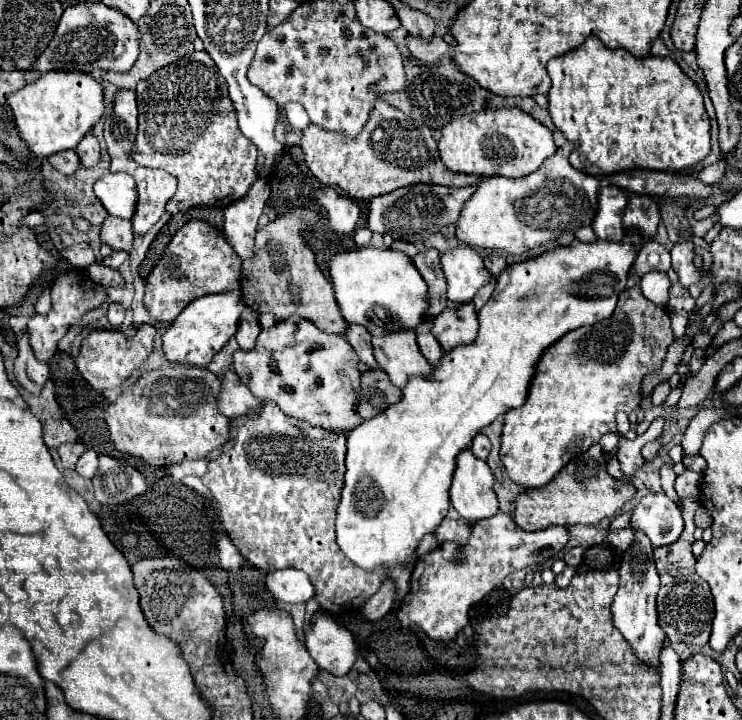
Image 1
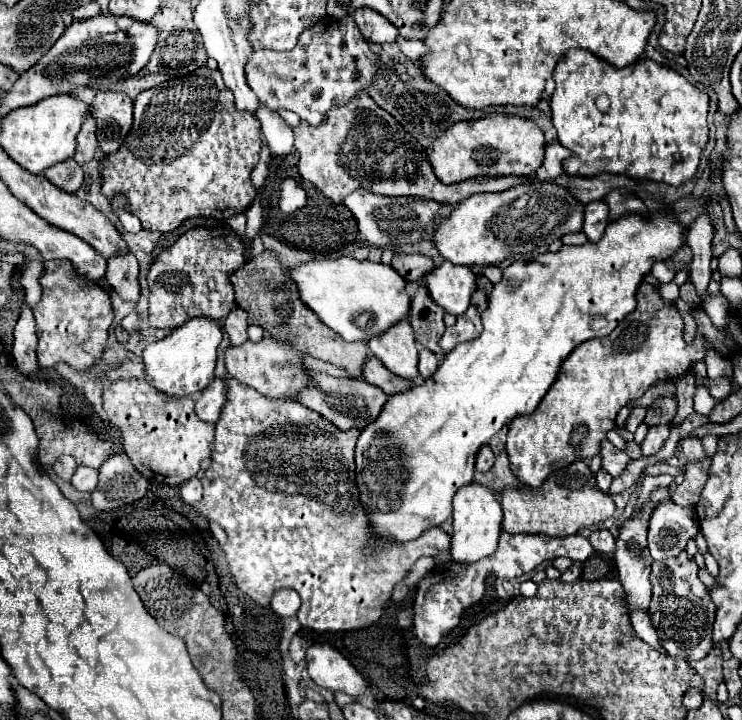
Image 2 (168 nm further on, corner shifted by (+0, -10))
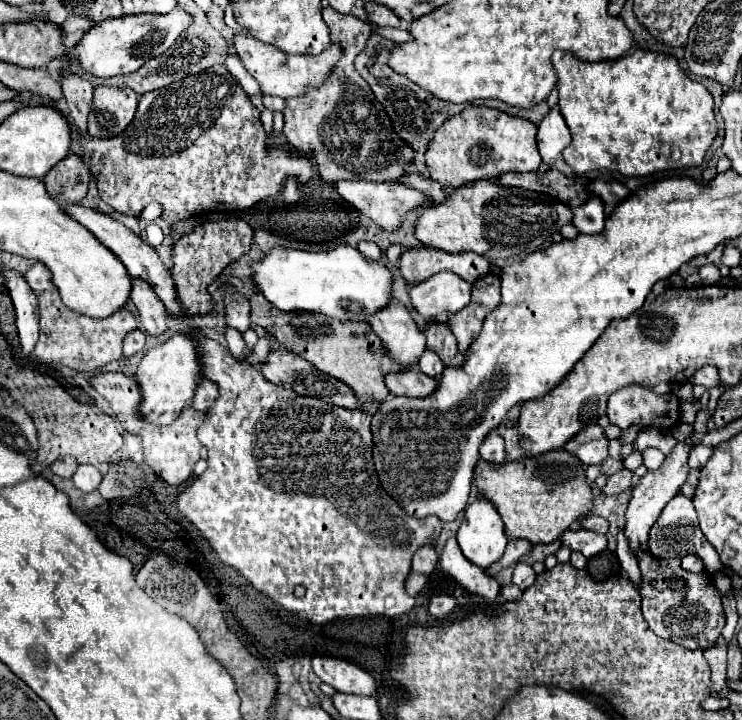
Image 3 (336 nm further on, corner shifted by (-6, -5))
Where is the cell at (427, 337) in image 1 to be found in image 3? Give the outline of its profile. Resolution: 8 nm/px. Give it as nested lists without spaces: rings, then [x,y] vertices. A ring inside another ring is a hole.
[[[425,350],[425,352],[423,352],[423,356],[419,358],[419,368],[421,368],[427,376],[437,378],[437,380],[439,380],[439,376],[441,376],[443,370],[445,370],[441,358],[439,358],[435,352],[431,352],[431,350]]]

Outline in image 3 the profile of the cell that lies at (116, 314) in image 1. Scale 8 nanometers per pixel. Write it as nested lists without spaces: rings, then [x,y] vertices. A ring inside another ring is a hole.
[[[133,330],[133,334],[129,334],[125,340],[123,340],[123,354],[129,358],[129,356],[135,356],[141,348],[145,346],[145,334],[141,330]]]

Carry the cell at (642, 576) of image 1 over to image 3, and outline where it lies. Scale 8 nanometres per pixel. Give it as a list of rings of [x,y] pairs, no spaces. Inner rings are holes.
[[[687,436],[687,440],[677,442],[677,446],[665,458],[665,462],[663,462],[663,466],[659,470],[647,472],[639,480],[639,484],[633,488],[633,494],[631,494],[631,500],[629,500],[629,506],[627,506],[627,514],[625,514],[625,518],[627,518],[625,534],[629,538],[629,544],[631,544],[633,552],[637,552],[639,548],[647,548],[647,534],[649,534],[651,526],[655,524],[655,518],[659,518],[661,508],[671,500],[671,496],[681,492],[681,484],[687,480],[687,472],[689,472],[687,460],[689,460],[691,450],[693,450],[691,436]]]

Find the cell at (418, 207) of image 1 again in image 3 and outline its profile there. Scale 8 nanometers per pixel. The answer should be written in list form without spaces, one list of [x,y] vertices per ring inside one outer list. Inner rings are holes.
[[[339,180],[335,182],[337,186],[337,192],[349,202],[353,204],[361,214],[369,216],[373,222],[377,222],[383,230],[387,232],[393,232],[399,228],[401,224],[401,218],[417,208],[417,206],[423,206],[425,204],[425,194],[413,190],[413,188],[407,188],[399,182],[367,182],[367,180]]]

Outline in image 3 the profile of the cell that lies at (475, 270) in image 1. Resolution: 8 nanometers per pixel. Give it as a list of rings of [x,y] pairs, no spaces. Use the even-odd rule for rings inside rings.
[[[435,274],[435,278],[413,286],[411,292],[413,308],[425,318],[431,320],[441,312],[459,312],[469,304],[471,298],[471,284],[463,282],[457,274]]]

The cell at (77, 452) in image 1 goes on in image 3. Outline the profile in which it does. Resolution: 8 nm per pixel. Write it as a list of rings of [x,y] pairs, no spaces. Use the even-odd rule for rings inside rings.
[[[57,458],[49,470],[61,478],[71,478],[73,472],[77,470],[77,462],[75,458]]]

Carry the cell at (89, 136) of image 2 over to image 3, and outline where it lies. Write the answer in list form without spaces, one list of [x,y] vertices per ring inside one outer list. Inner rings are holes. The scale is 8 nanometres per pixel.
[[[63,72],[61,74],[61,88],[63,96],[67,100],[67,110],[69,118],[79,126],[81,134],[87,136],[87,114],[91,108],[91,98],[93,98],[93,86],[89,80],[73,74],[73,72]]]

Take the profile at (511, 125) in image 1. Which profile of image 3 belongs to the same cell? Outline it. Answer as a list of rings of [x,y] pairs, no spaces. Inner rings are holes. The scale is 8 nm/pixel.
[[[467,106],[439,126],[427,146],[425,164],[429,176],[441,186],[463,186],[481,178],[497,180],[505,172],[535,172],[541,166],[535,134],[537,126],[529,120],[485,106]]]

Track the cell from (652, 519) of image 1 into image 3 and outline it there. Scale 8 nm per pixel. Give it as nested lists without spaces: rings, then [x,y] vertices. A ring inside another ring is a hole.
[[[677,494],[667,502],[667,506],[663,508],[663,512],[657,518],[655,526],[649,530],[649,550],[657,558],[683,558],[687,554],[699,554],[699,558],[705,564],[707,574],[717,576],[717,574],[725,572],[725,566],[721,564],[719,554],[707,542],[707,538],[703,536],[703,532],[699,528],[699,520],[697,520],[697,514],[695,514],[695,510],[691,506],[691,498],[687,498],[683,494]]]

